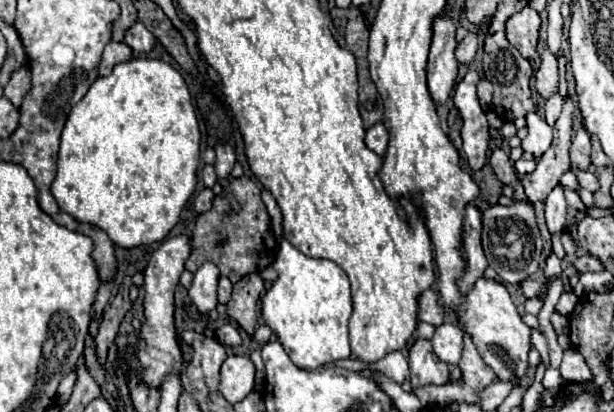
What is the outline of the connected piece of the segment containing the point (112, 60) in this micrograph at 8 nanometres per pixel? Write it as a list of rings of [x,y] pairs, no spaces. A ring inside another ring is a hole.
[[[110,41],[106,45],[102,61],[100,61],[100,75],[106,77],[110,73],[110,69],[114,69],[114,65],[118,65],[122,61],[130,61],[130,57],[134,57],[134,55],[132,55],[132,49],[126,43]]]

